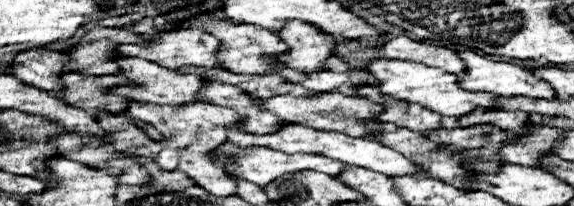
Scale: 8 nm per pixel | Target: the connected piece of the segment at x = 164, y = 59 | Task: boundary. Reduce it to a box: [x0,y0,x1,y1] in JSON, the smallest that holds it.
[119,29,223,69]

